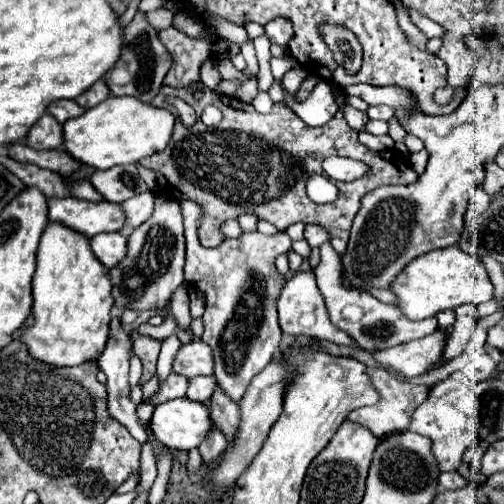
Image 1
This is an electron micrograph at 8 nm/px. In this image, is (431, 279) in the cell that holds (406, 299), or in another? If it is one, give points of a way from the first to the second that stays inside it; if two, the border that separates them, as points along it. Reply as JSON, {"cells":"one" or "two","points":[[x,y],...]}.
{"cells":"one","points":[[416,283]]}

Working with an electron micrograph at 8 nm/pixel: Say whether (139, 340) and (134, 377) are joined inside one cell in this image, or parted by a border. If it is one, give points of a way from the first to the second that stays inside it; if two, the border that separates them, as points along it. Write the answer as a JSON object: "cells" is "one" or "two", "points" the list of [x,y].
{"cells":"two","points":[[133,351],[136,353],[138,358],[140,358],[140,361],[142,361],[143,372],[142,378],[140,379],[139,383]]}

